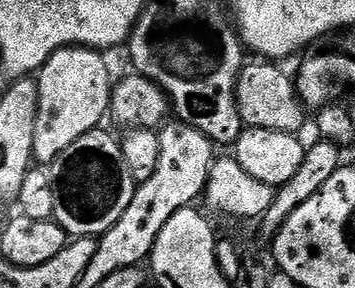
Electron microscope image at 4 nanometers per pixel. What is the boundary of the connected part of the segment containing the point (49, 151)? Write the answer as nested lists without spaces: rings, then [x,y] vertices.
[[[77,46],[60,48],[40,67],[35,77],[38,86],[38,126],[34,126],[34,160],[37,165],[51,166],[58,154],[65,152],[82,134],[90,134],[95,128],[101,127],[109,115],[112,106],[112,90],[114,79],[108,64],[104,61],[105,53],[95,48]]]

